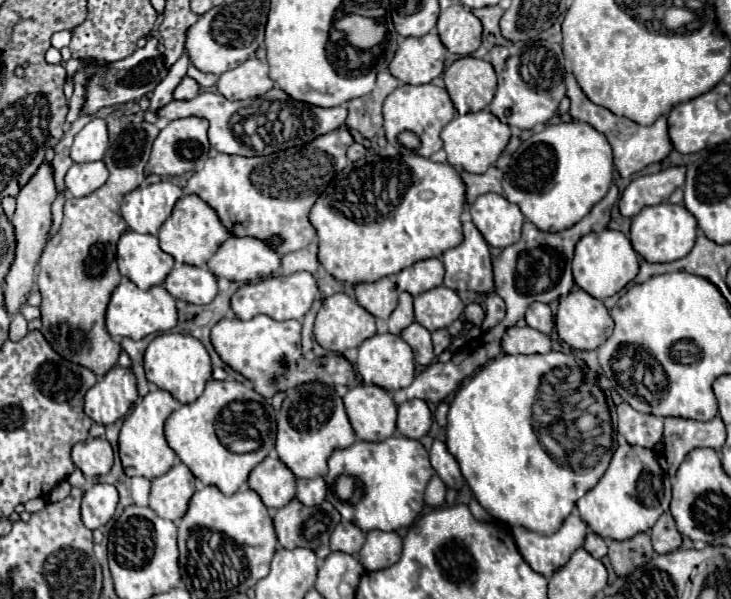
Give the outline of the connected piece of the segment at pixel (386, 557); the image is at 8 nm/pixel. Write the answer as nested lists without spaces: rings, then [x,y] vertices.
[[[371,530],[367,532],[367,540],[363,550],[359,552],[359,560],[367,572],[381,570],[393,566],[401,554],[401,538],[397,532],[381,532]]]

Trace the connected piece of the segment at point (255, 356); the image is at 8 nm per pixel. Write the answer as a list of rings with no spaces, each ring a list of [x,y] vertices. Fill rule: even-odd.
[[[255,316],[251,320],[223,318],[213,326],[211,342],[221,360],[235,372],[249,378],[255,384],[255,390],[267,400],[279,390],[293,388],[301,382],[313,382],[317,378],[323,378],[325,384],[343,384],[349,388],[357,380],[357,372],[341,356],[323,358],[319,364],[309,362],[301,354],[301,322],[297,320],[277,322],[269,316]]]

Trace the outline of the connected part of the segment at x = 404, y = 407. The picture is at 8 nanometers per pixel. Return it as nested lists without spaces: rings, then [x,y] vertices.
[[[407,400],[399,404],[399,418],[397,418],[397,430],[413,440],[419,440],[429,432],[433,424],[431,410],[425,400]]]

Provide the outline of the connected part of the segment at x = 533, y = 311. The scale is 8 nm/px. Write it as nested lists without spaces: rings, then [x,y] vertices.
[[[533,302],[525,312],[525,320],[531,328],[535,328],[543,334],[551,334],[551,330],[553,330],[553,312],[547,304]]]

